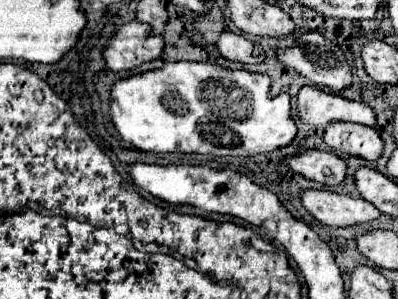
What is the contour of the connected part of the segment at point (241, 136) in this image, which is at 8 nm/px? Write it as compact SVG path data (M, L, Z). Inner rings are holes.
M177 61L163 69L121 79L111 91L111 119L119 135L141 151L153 153L201 153L213 157L255 157L291 145L297 127L291 119L289 93L271 97L269 75L233 71L215 63Z

